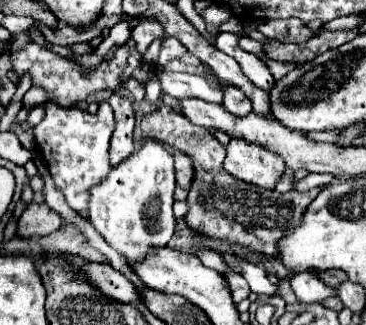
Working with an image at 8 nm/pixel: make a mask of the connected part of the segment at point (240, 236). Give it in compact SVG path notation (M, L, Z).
M158 105L152 113L144 115L142 131L146 137L172 145L192 159L194 179L186 197L188 213L184 215L184 221L192 231L204 237L230 241L270 259L278 253L276 241L298 223L310 201L320 193L320 187L314 187L310 191L278 193L234 179L224 169L226 147L220 145L220 141L206 129L192 125L180 111L174 111L168 105Z

